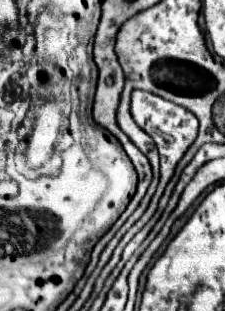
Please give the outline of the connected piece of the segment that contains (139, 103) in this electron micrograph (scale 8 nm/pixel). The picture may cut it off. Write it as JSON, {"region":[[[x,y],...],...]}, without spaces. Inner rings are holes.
{"region":[[[134,91],[132,93],[130,111],[132,111],[132,117],[134,117],[136,125],[142,127],[154,139],[154,143],[158,147],[158,153],[160,153],[160,183],[158,183],[158,189],[156,189],[156,195],[154,195],[154,201],[152,201],[152,207],[154,207],[156,201],[162,197],[162,193],[166,189],[166,183],[174,175],[174,169],[176,169],[178,161],[188,151],[188,147],[194,143],[194,139],[198,135],[198,119],[190,111],[186,111],[184,107],[180,107],[176,103],[170,103],[170,101],[166,101],[158,95],[148,93],[148,91]]]}

